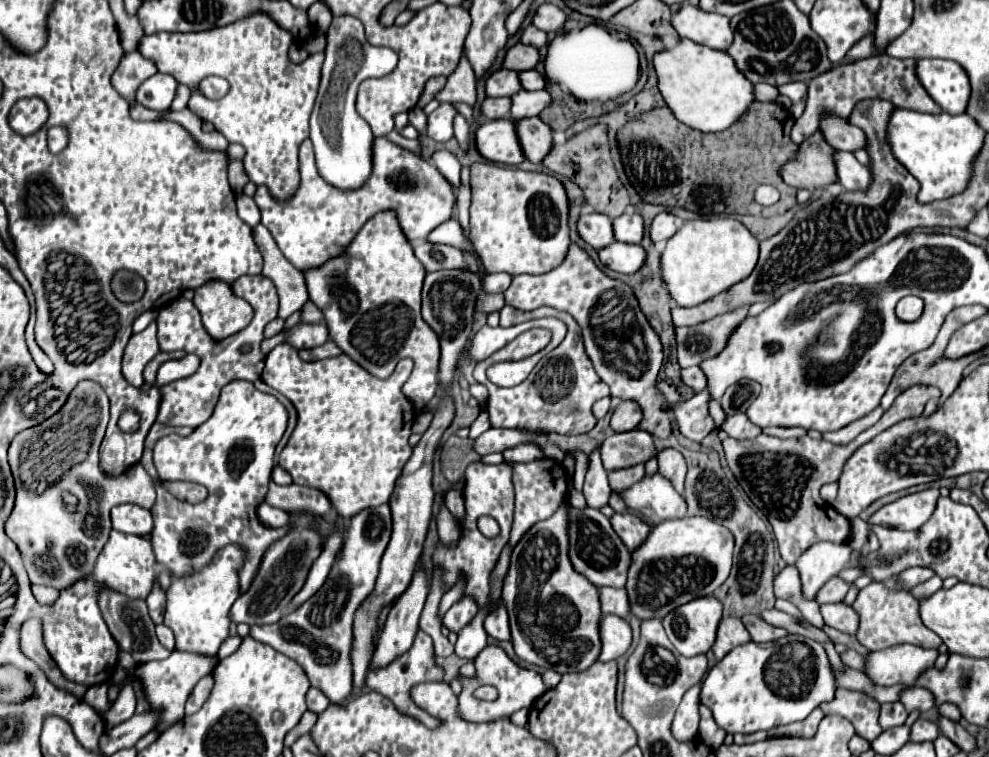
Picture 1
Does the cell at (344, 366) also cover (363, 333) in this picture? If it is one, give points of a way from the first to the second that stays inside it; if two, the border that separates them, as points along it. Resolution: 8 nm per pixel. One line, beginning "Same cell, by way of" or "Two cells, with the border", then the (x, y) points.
Two cells, with the border (306, 360), (307, 362), (314, 362), (315, 360), (337, 357), (344, 352), (350, 359), (358, 363), (360, 367), (366, 369), (368, 373), (383, 379)

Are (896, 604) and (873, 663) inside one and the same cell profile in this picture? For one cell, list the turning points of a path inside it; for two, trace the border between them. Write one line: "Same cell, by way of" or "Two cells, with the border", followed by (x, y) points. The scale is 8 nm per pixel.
Two cells, with the border (871, 652), (881, 651), (882, 649), (901, 644), (912, 644), (924, 649), (938, 650)

